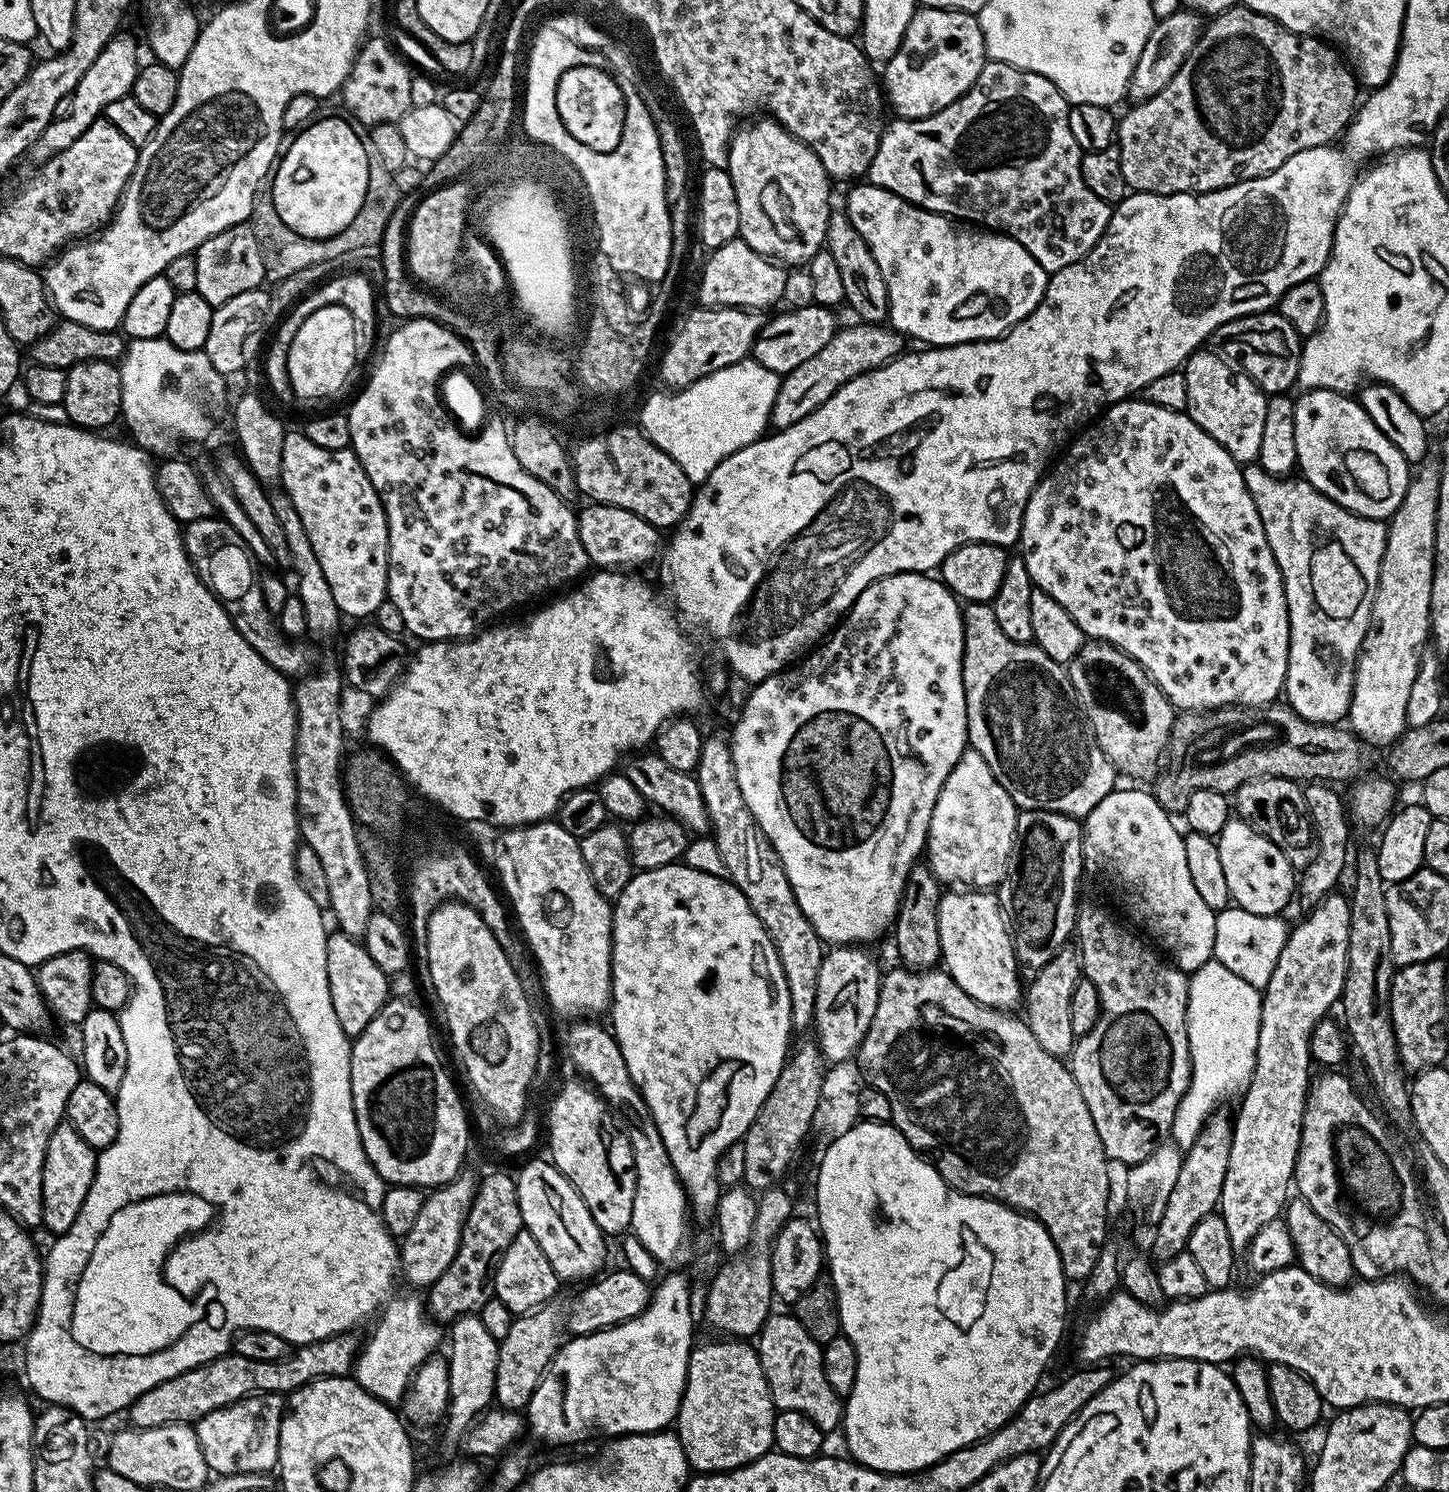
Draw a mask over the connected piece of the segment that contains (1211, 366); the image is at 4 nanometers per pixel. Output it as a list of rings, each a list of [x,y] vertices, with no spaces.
[[[1197,350],[1184,361],[1182,371],[1186,378],[1186,398],[1188,399],[1187,414],[1191,420],[1214,442],[1218,442],[1236,459],[1237,464],[1247,466],[1259,461],[1262,450],[1262,425],[1266,422],[1266,406],[1268,396],[1246,373],[1239,368],[1232,367],[1228,361],[1222,359],[1217,352],[1211,350]]]

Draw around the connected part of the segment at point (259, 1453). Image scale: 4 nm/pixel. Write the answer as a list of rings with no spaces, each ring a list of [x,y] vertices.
[[[278,1392],[248,1395],[206,1414],[194,1427],[209,1469],[217,1476],[235,1472],[271,1473],[280,1459],[280,1420],[285,1415],[286,1400]]]

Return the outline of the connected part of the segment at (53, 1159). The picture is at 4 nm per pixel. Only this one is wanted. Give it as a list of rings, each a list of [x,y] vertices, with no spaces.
[[[61,1122],[54,1134],[50,1134],[42,1166],[44,1209],[40,1219],[43,1227],[48,1227],[52,1234],[65,1232],[74,1226],[74,1218],[78,1218],[78,1210],[82,1210],[82,1202],[86,1202],[86,1194],[90,1194],[90,1186],[96,1177],[97,1155],[97,1149],[90,1147],[86,1138],[82,1138],[82,1134],[78,1134],[72,1124]]]

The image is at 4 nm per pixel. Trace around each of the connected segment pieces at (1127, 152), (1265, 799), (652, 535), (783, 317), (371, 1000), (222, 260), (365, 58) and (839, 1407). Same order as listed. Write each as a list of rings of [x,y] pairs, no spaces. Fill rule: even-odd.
[[[1233,6],[1225,8],[1222,12],[1217,12],[1211,17],[1212,20],[1203,25],[1202,31],[1196,37],[1196,45],[1190,50],[1186,62],[1174,74],[1174,78],[1154,98],[1141,100],[1131,105],[1125,116],[1121,115],[1116,129],[1115,143],[1120,149],[1122,158],[1122,174],[1126,178],[1129,189],[1132,192],[1153,192],[1159,196],[1169,196],[1179,192],[1190,192],[1193,194],[1203,194],[1205,192],[1217,192],[1219,188],[1229,188],[1231,184],[1237,184],[1239,180],[1253,180],[1259,176],[1270,174],[1286,162],[1294,154],[1302,150],[1317,148],[1323,144],[1332,144],[1351,124],[1354,109],[1357,107],[1356,88],[1358,81],[1343,55],[1333,45],[1315,37],[1299,36],[1297,32],[1292,32],[1286,26],[1282,26],[1274,18],[1266,14],[1258,14],[1254,10],[1243,6]]]
[[[1254,778],[1234,793],[1234,812],[1248,821],[1255,831],[1274,842],[1286,854],[1293,869],[1303,870],[1314,855],[1314,825],[1308,815],[1304,788],[1297,781],[1286,778]]]
[[[595,502],[585,504],[587,504],[585,508],[579,509],[576,517],[578,538],[582,542],[582,550],[586,550],[589,561],[597,569],[640,570],[636,568],[650,563],[652,559],[653,563],[657,559],[662,548],[662,536],[650,522],[646,522],[642,518],[638,518],[638,514],[630,514],[630,510],[622,510],[618,506]]]
[[[808,302],[805,308],[792,308],[789,312],[780,312],[769,319],[764,328],[756,336],[750,353],[751,359],[757,360],[766,370],[777,372],[782,378],[790,370],[798,370],[802,362],[814,358],[830,338],[838,331],[836,313],[833,309],[825,308],[823,304]]]
[[[339,930],[329,931],[326,942],[326,974],[330,982],[330,1002],[334,1002],[334,1014],[338,1017],[338,1026],[350,1038],[358,1037],[370,1022],[380,1013],[390,999],[389,976],[382,970],[374,958],[364,948],[357,937],[348,936]]]
[[[247,223],[236,224],[206,238],[206,242],[196,248],[194,255],[198,262],[195,292],[214,306],[230,302],[230,298],[238,298],[238,294],[246,294],[246,290],[254,290],[265,283],[262,250]]]
[[[382,37],[365,39],[356,54],[356,61],[352,64],[350,74],[344,80],[342,97],[344,96],[344,104],[348,107],[347,115],[357,125],[364,124],[363,126],[382,122],[397,123],[412,107],[410,102],[412,78],[413,73],[408,72],[407,66],[396,57],[395,50]]]
[[[773,1314],[762,1326],[754,1347],[760,1356],[762,1370],[773,1402],[781,1412],[798,1410],[806,1414],[825,1434],[841,1427],[844,1419],[842,1397],[826,1382],[826,1370],[822,1370],[824,1349],[806,1332],[806,1326],[793,1314]]]

